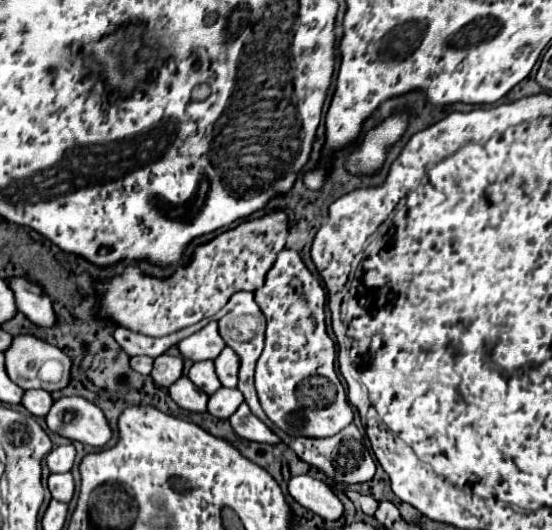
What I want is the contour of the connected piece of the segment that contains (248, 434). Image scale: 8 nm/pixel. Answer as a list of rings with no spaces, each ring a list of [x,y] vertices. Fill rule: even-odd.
[[[242,403],[242,405],[238,407],[238,411],[230,417],[230,423],[232,423],[234,431],[236,431],[240,437],[248,439],[248,441],[270,443],[270,445],[280,443],[280,437],[278,437],[270,427],[266,427],[266,425],[250,411],[250,407],[248,407],[246,403]]]

